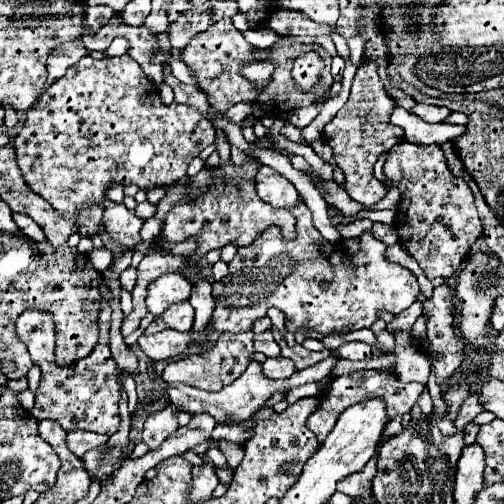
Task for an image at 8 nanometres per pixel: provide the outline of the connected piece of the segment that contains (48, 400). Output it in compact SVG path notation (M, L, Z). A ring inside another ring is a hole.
M102 283L102 313L100 313L100 345L88 357L80 359L70 367L58 367L50 361L36 361L42 369L42 381L36 391L36 407L32 415L36 419L52 419L60 423L66 431L94 431L114 435L120 425L118 401L120 401L120 385L116 369L116 361L110 355L108 347L108 329L110 329L110 303L106 303L106 285Z

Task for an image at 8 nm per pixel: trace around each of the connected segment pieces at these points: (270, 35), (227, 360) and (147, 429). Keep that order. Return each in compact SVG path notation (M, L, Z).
M248 29L244 31L244 37L250 45L260 49L268 49L276 43L276 33L272 29Z
M222 333L222 337L218 339L216 345L204 349L200 355L192 355L188 359L176 361L176 363L168 363L162 379L166 383L186 383L204 391L220 391L224 385L230 385L232 381L236 381L236 377L240 377L240 373L244 373L244 369L248 367L248 359L254 351L252 347L252 337L254 333Z
M166 405L164 409L152 411L146 421L144 421L144 431L142 431L142 439L148 445L148 449L156 449L160 447L160 443L164 439L168 439L180 425L176 419L176 413L182 411L176 405Z

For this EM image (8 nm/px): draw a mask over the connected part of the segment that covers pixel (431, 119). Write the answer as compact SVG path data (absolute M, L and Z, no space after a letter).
M414 105L410 111L428 123L442 123L450 115L446 107L436 107L436 105Z

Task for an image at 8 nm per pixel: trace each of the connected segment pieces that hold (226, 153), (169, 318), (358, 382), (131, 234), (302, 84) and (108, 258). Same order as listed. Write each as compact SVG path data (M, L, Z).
M216 129L216 149L220 153L220 163L228 163L230 161L230 145L228 145L228 137L224 137L224 133L220 133L220 129Z
M188 301L170 305L162 315L158 315L154 319L152 325L148 325L148 329L144 331L146 335L164 331L164 329L176 329L176 331L190 331L194 323L194 309Z
M356 371L356 373L332 377L330 383L326 387L322 387L322 391L318 393L318 401L320 403L318 403L318 409L308 417L308 429L314 431L314 435L322 443L324 437L332 431L332 425L336 425L336 421L338 421L338 417L340 417L340 413L344 409L348 409L356 401L376 399L376 397L380 397L384 401L384 405L388 409L388 419L392 421L396 415L410 413L410 407L416 404L424 390L425 385L416 382L402 383L396 375L386 373L386 371Z
M104 199L104 217L102 217L102 225L106 227L106 231L110 233L110 237L114 241L118 241L120 245L126 247L134 247L140 243L140 227L142 227L142 219L134 215L134 211L126 209L122 203L112 203L108 199Z
M314 51L304 53L294 61L294 69L292 69L294 83L302 91L310 91L310 89L314 89L318 85L318 75L322 73L322 69L324 69L324 63L318 57L318 53L314 53Z
M94 247L92 253L90 253L90 261L100 273L104 273L104 269L108 269L108 265L112 263L112 253L110 253L108 247L102 247L102 249Z

